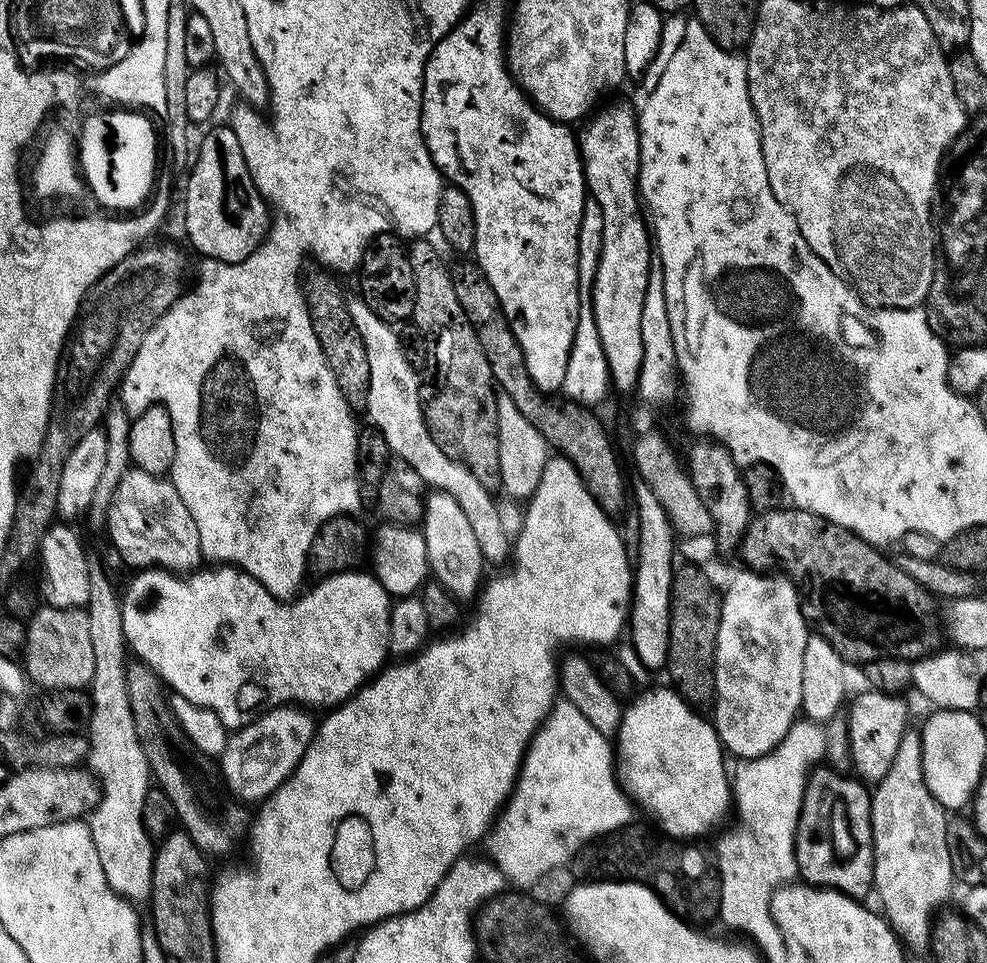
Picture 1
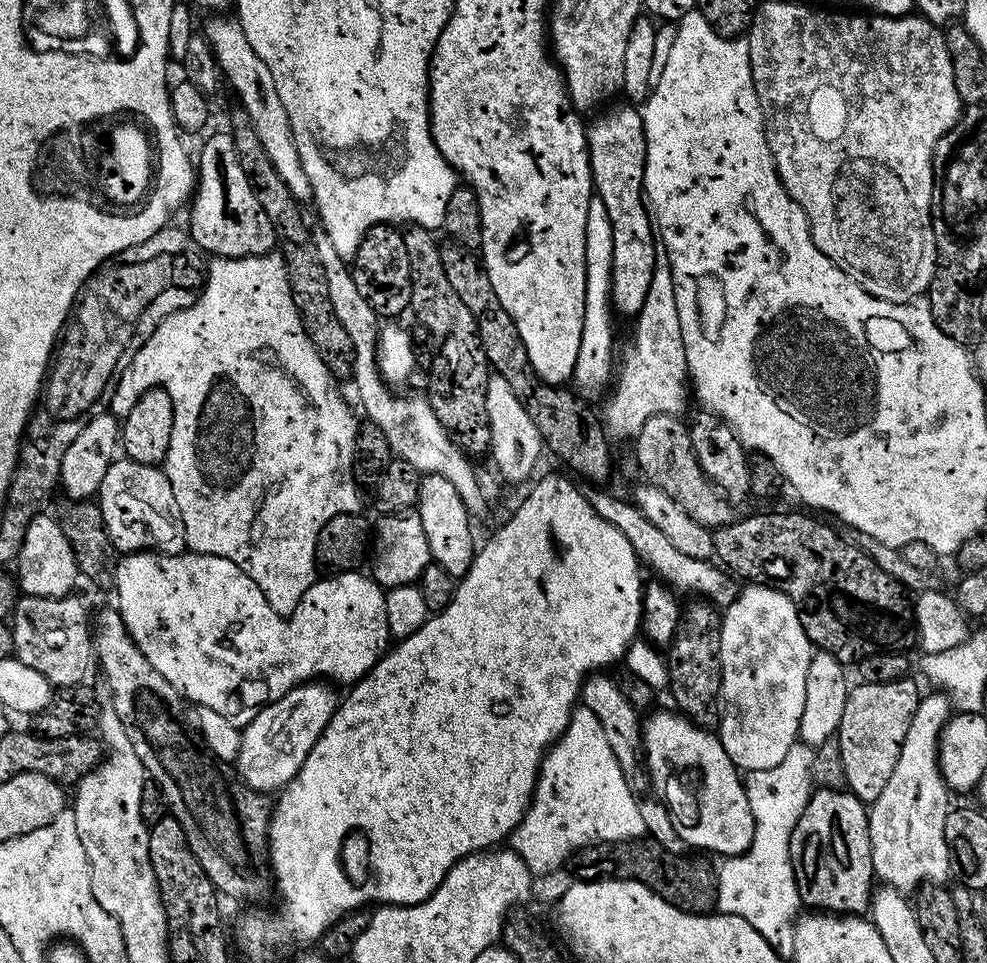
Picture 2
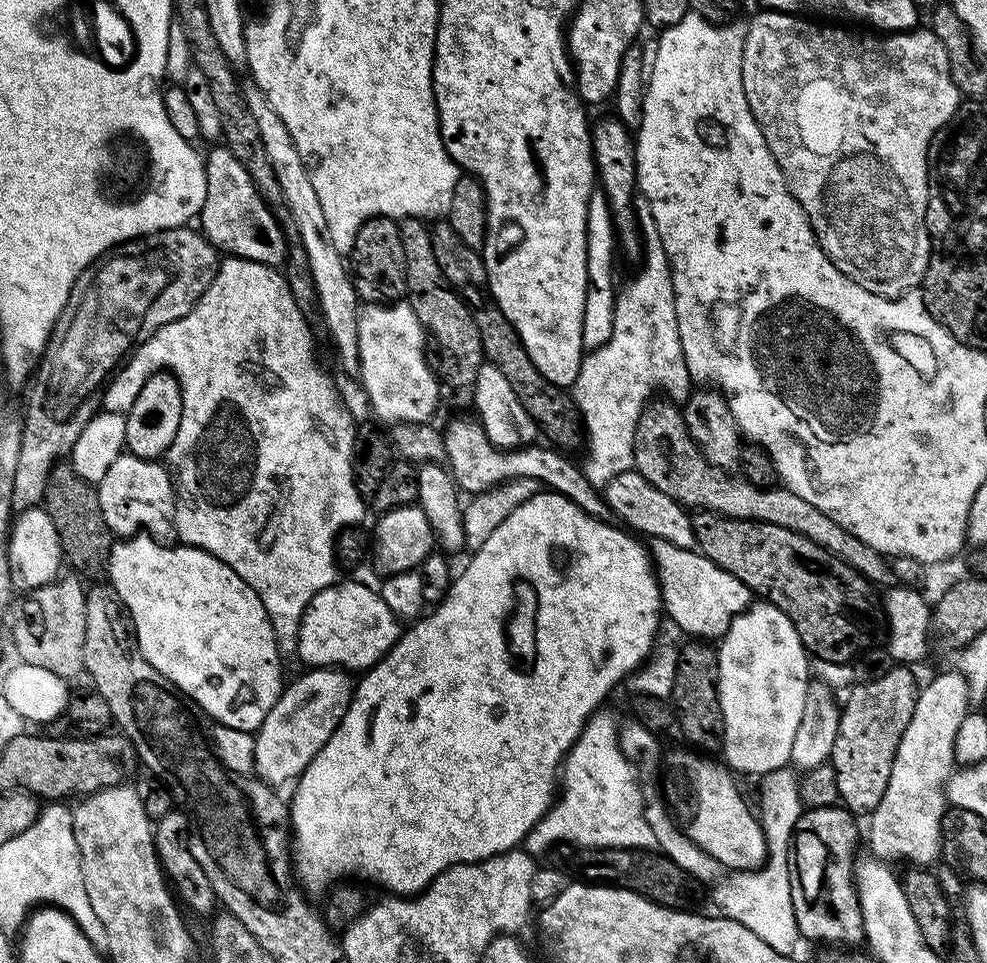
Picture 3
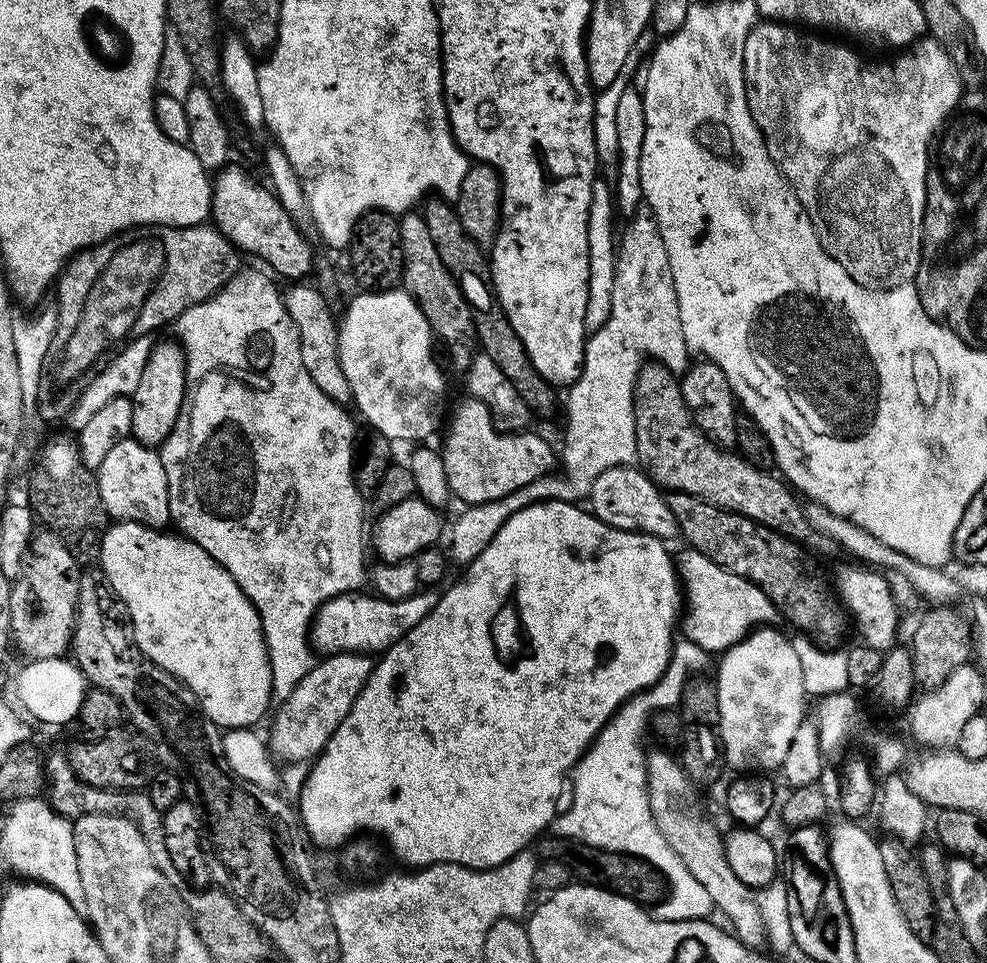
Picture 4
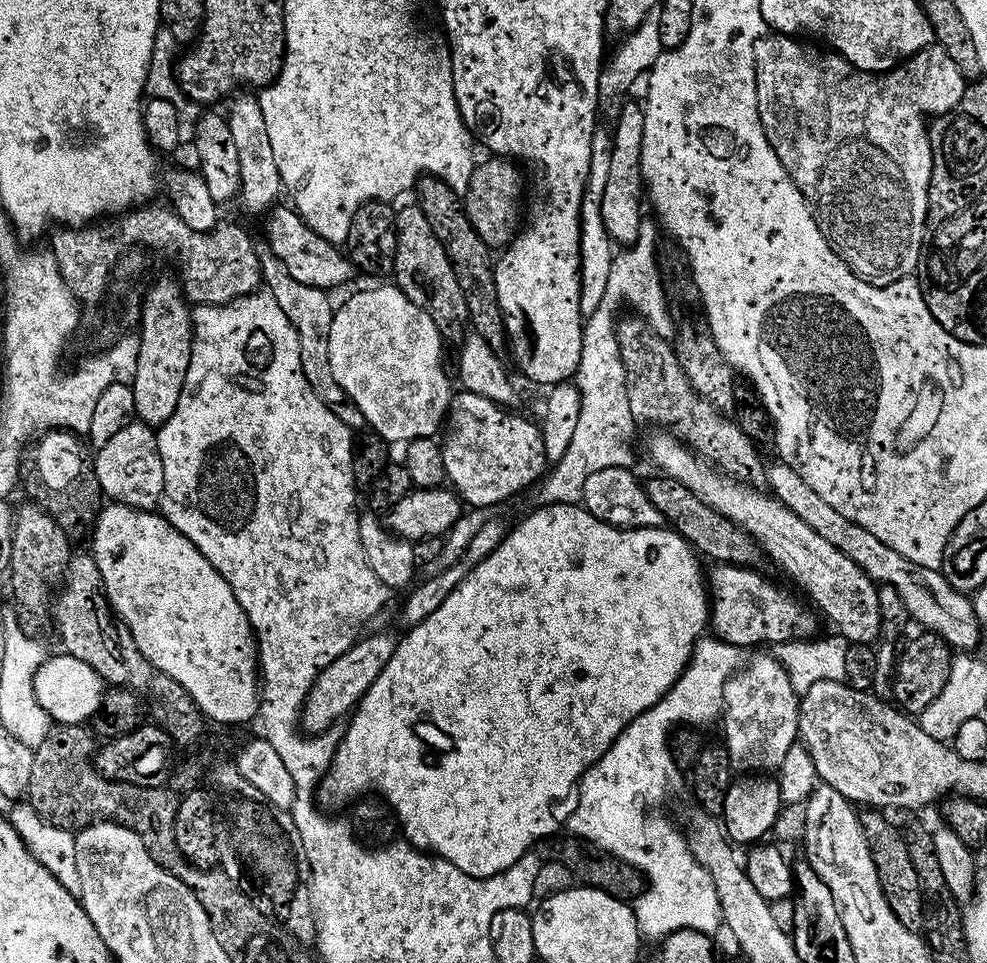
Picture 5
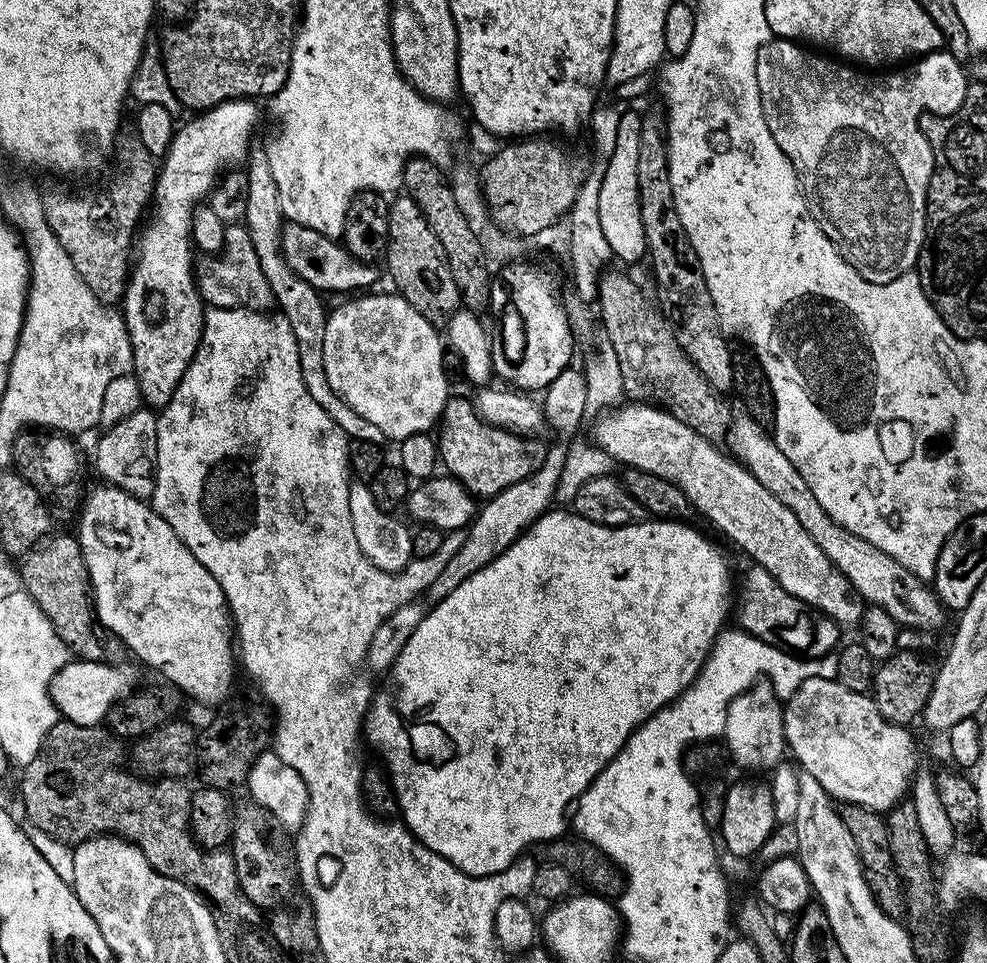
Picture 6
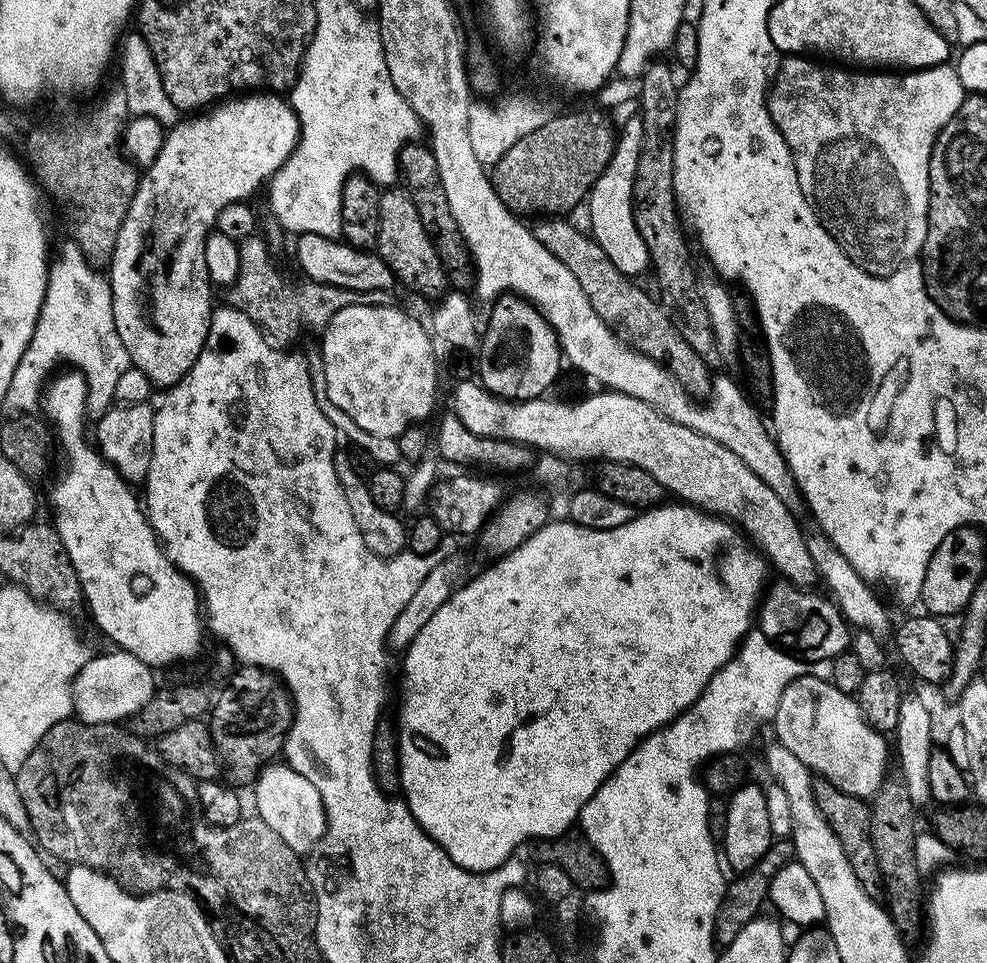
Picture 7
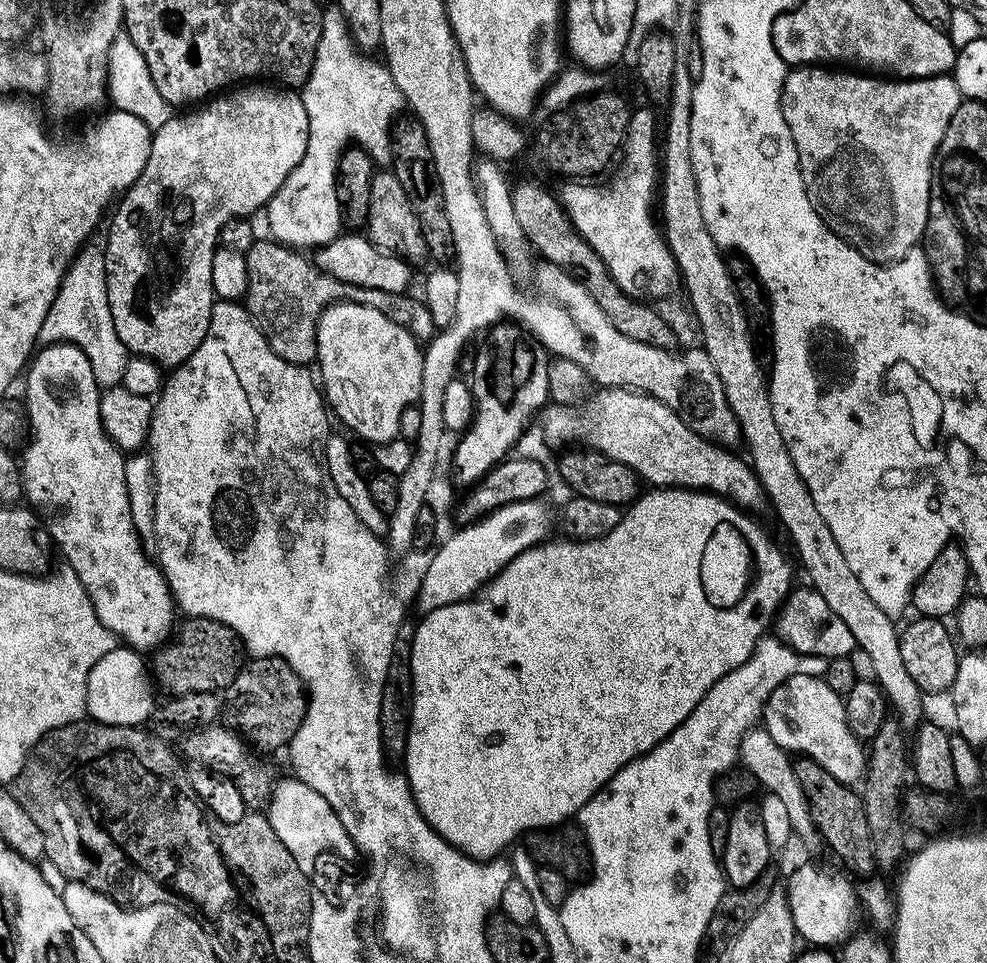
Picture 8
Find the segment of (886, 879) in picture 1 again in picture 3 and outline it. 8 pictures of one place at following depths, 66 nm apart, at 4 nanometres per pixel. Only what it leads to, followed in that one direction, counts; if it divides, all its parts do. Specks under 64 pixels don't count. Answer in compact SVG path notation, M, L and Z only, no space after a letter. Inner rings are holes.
M944 672L937 680L932 680L919 689L917 705L914 706L913 717L897 748L886 792L870 815L872 825L868 828L868 844L872 847L871 855L875 859L885 862L905 860L905 865L908 866L932 866L937 863L935 860L941 855L942 818L946 811L946 781L954 771L955 736L970 713L968 696L970 697L968 681L956 672Z

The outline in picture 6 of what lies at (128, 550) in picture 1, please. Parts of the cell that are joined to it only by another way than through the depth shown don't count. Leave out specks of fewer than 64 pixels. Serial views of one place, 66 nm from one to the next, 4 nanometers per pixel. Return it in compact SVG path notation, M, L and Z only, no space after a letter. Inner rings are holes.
M142 406L134 414L122 418L122 422L99 433L96 468L105 485L120 488L131 496L151 497L156 485L156 418L155 411Z

